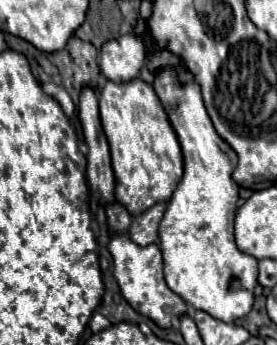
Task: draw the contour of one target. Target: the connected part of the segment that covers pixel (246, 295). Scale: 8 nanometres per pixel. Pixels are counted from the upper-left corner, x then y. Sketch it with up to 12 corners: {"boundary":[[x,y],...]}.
{"boundary":[[143,33],[183,151],[159,223],[165,281],[225,323],[257,259],[235,243],[237,153],[181,57]]}

